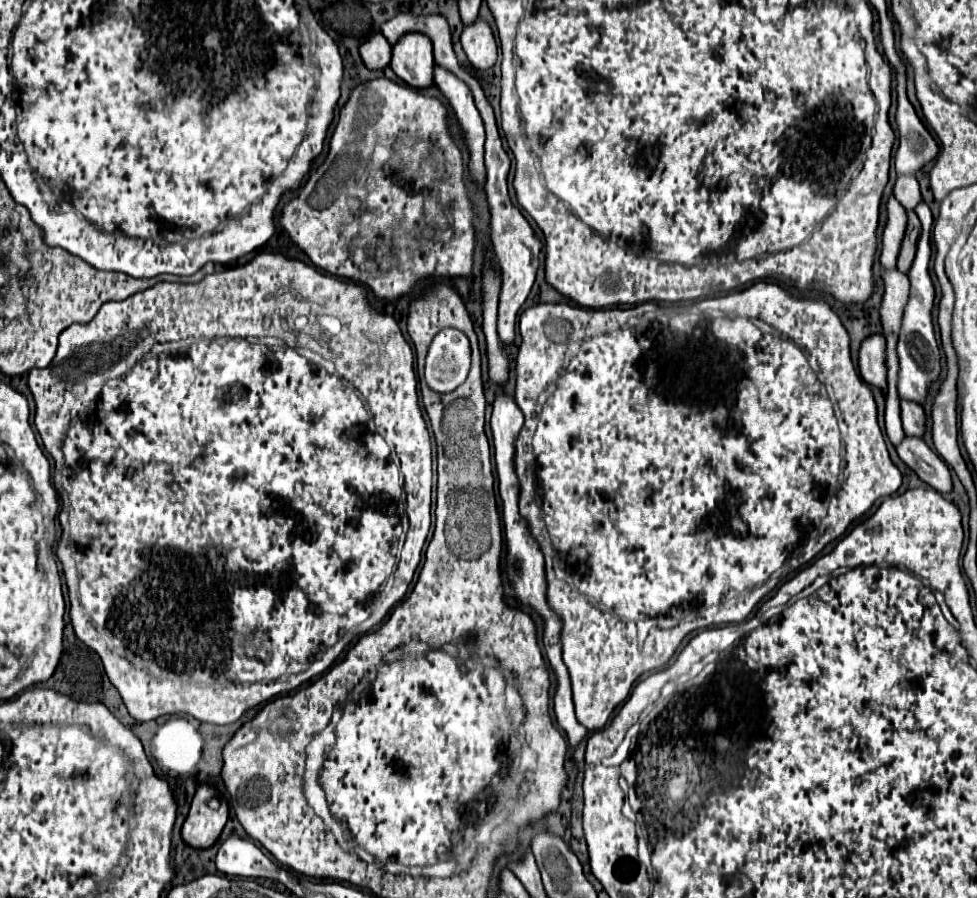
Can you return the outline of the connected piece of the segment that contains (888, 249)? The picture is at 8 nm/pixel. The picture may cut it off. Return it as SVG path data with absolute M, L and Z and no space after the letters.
M891 196L887 202L887 224L883 230L883 250L881 264L885 270L895 268L895 260L899 256L899 244L903 242L903 232L907 228L907 210Z

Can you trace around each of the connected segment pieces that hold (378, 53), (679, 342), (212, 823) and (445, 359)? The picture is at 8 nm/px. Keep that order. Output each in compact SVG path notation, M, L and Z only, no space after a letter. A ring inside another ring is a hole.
M375 34L373 38L369 38L365 44L361 44L359 52L369 70L383 70L385 66L389 66L391 44L385 40L383 34Z
M755 282L755 284L751 284L751 286L749 286L749 287L748 287L748 288L746 288L746 289L747 289L747 290L745 290L745 289L743 289L743 290L739 290L739 291L735 291L735 292L729 292L729 293L726 293L726 292L723 292L723 294L713 294L713 296L701 296L701 298L698 298L698 299L697 299L697 300L691 300L691 301L683 301L683 302L676 302L676 303L672 303L672 304L671 304L671 305L668 305L668 304L660 304L660 303L659 303L659 310L657 310L657 308L656 308L656 307L658 307L658 303L657 303L657 302L646 302L646 303L643 303L643 304L639 304L639 305L635 305L635 306L634 306L634 307L632 307L632 309L631 309L631 308L630 308L630 309L629 309L629 310L634 310L634 309L639 309L639 310L637 310L637 311L639 311L639 312L623 312L623 322L625 322L625 320L629 320L629 318L631 318L631 316L635 316L635 318L639 318L639 326L637 326L637 327L633 327L633 326L627 326L627 328L621 328L621 323L620 323L620 324L619 324L619 325L616 325L616 324L614 324L614 319L615 319L615 316L614 316L614 312L615 312L615 311L616 311L616 310L618 310L618 308L617 308L617 309L614 309L614 308L613 308L613 309L595 309L595 310L594 310L594 309L587 309L587 308L581 308L581 306L575 306L575 304L537 304L537 306L533 306L533 308L527 308L527 310L525 310L525 312L523 312L523 314L521 314L521 318L519 318L519 330L521 330L521 336L523 336L523 344L521 344L521 348L519 348L519 356L517 356L517 358L516 358L516 388L515 388L515 392L514 392L514 398L515 398L515 401L516 401L516 403L517 403L517 405L518 405L518 406L519 406L519 408L520 408L520 409L521 409L521 411L522 411L522 412L523 412L523 414L524 414L524 417L525 417L525 419L527 419L527 424L529 424L529 426L528 426L528 425L527 425L527 427L526 427L526 423L525 423L525 424L524 424L524 426L523 426L523 428L522 428L522 429L521 429L521 431L520 431L520 433L519 433L519 435L518 435L518 437L517 437L517 439L516 439L516 441L515 441L515 469L516 469L516 473L517 473L517 474L519 474L519 480L521 480L521 484L527 484L527 492L525 492L525 490L523 490L523 492L521 492L521 500L519 500L519 510L521 510L521 514L523 514L523 516L525 516L525 518L527 518L527 520L529 520L529 528L531 528L531 534L533 534L533 536L535 536L535 540L537 540L537 542L539 542L539 546L540 546L540 548L541 548L541 550L543 550L543 554L545 554L545 568L547 568L547 580L549 580L549 590L547 590L547 596L549 596L549 604L551 604L551 608L555 608L555 612L557 612L557 614L559 614L559 616L561 616L561 620L563 620L563 662L565 662L565 664L567 664L567 668L569 668L569 674L571 674L571 684L573 684L573 702L575 702L575 712L577 712L577 718L579 718L579 722L581 722L581 724L583 724L583 726L585 726L585 728L587 728L587 730L591 730L591 732L595 732L595 730L599 730L599 728L603 728L603 726L605 726L605 724L607 724L607 722L609 722L609 718L611 718L611 714L613 714L613 710L615 710L615 708L617 708L617 706L619 706L619 704L621 704L621 702L625 702L625 700L627 700L627 696L629 696L629 692L631 692L631 688L633 688L633 682L635 682L635 680L637 680L637 678L639 678L639 676L641 676L641 674L645 674L645 672L649 672L649 670L657 670L657 668L661 668L661 666L665 666L665 664L667 664L667 662L669 662L669 660L671 660L671 656L673 656L673 654L675 654L675 650L677 650L677 646L679 646L679 642L681 642L681 640L683 640L683 638L685 638L685 636L687 636L687 634L689 634L689 632L693 632L693 630L699 630L699 629L705 629L705 628L707 628L707 627L709 627L709 626L712 626L712 625L717 625L717 626L718 626L718 625L724 625L724 624L729 624L729 623L741 623L741 622L743 622L743 620L745 620L745 618L747 618L747 614L749 614L749 612L751 612L751 610L753 610L753 609L754 609L754 608L755 608L755 606L756 606L756 605L757 605L757 604L758 604L758 603L759 603L759 602L760 602L760 601L761 601L761 599L762 599L762 598L763 598L763 596L764 596L764 595L766 595L766 594L767 594L767 593L769 593L769 592L770 592L770 591L771 591L771 590L772 590L772 589L774 589L774 588L775 588L775 587L776 587L776 586L777 586L777 585L778 585L778 583L779 583L779 582L780 582L780 580L781 580L781 578L782 578L782 577L784 577L784 576L785 576L785 575L786 575L786 574L789 574L789 572L791 572L791 570L797 570L797 568L799 568L799 566L801 566L801 565L804 565L804 564L807 564L807 563L809 563L809 562L810 562L810 561L811 561L811 560L812 560L812 559L813 559L813 558L814 558L814 557L815 557L815 556L816 556L816 555L817 555L817 554L818 554L818 553L820 553L820 552L821 552L821 551L822 551L822 550L823 550L823 548L825 548L825 546L826 546L826 545L827 545L827 544L829 544L829 542L831 542L831 541L833 541L833 538L837 538L837 536L841 536L841 534L843 534L843 532L845 532L845 530L847 530L847 528L849 528L849 524L851 524L851 522L855 522L855 520L857 520L857 518L861 518L861 516L863 516L863 514L865 514L865 512L867 512L867 510L869 510L869 508L871 508L871 506L873 506L873 502L875 502L875 500L877 500L877 498L883 498L883 496L891 496L891 494L895 494L895 492L897 492L897 488L899 488L899 486L901 486L901 472L899 472L899 470L897 470L897 466L895 466L895 464L893 464L893 462L891 462L891 458L889 458L889 452L887 452L887 446L885 446L885 440L883 440L883 434L881 434L881 428L879 428L879 424L878 424L878 420L877 420L877 406L876 406L876 403L875 403L875 400L873 400L873 394L871 394L871 389L870 389L870 387L869 387L869 386L868 386L868 384L867 384L867 383L866 383L866 382L865 382L865 380L863 380L863 378L861 378L861 376L859 376L859 374L857 374L857 370L855 370L855 366L853 366L853 360L851 360L851 350L849 350L849 334L847 334L847 330L845 330L845 328L843 328L843 324L841 324L841 320L839 320L839 316L837 316L837 314L835 314L835 312L833 312L833 310L831 310L831 308L829 308L829 304L827 304L827 302L823 302L823 300L805 300L805 298L795 298L795 296L789 296L789 294L787 294L787 292L785 292L785 290L783 290L783 288L781 288L781 286L777 286L777 284L776 284L776 283L773 283L773 284L771 284L771 282ZM754 320L760 320L760 321L763 321L763 322L764 322L764 323L766 323L766 324L769 324L769 326L771 326L771 328L775 328L775 330L777 330L777 334L763 334L763 332L764 332L764 326L763 326L763 327L760 327L760 330L759 330L759 328L757 328L757 326L753 326L753 324L751 324L751 321L752 321L752 322L753 322L753 321L754 321ZM659 332L663 332L663 364L661 364L661 350L659 350L659 338L657 338L657 336L659 336ZM569 341L574 341L574 342L576 342L576 343L580 343L580 347L579 347L579 350L578 350L578 349L569 349L569 346L568 346L568 344L569 344ZM568 352L569 352L569 353L571 353L571 355L572 355L572 357L570 357L570 360L569 360L569 361L570 361L570 362L569 362L569 363L568 363L568 362L567 362L567 361L566 361L566 365L568 365L568 366L567 366L567 368L566 368L566 369L565 369L565 359L566 359L566 355L567 355L567 353L568 353ZM811 368L819 368L819 370L818 370L818 371L817 371L817 378L818 378L818 380L820 380L820 382L821 382L821 383L822 383L822 384L819 384L819 386L817 386L817 384L813 384L813 382L811 382L811 380L809 380L809 376L813 376L813 374L811 374ZM555 382L557 382L557 388L555 388L555 392L553 392L553 394L551 394L551 396L549 396L549 398L547 398L547 400L545 400L545 404L543 404L543 412L541 412L541 406L539 406L539 404L538 404L538 398L539 398L539 397L540 397L540 395L541 395L541 393L542 393L542 392L545 392L545 390L547 390L547 388L549 388L549 386L551 386L551 384L555 384ZM540 413L541 413L541 422L539 422L539 426L537 426L537 430L535 430L535 436L533 436L533 431L532 431L532 430L533 430L533 429L530 429L530 428L533 428L533 426L535 426L535 428L534 428L534 429L536 429L536 424L535 424L535 422L536 422L536 421L537 421L537 419L535 419L535 418L537 418L537 416L539 416L539 414L540 414ZM534 460L535 460L535 462L537 462L537 466L535 466L535 482L537 482L537 492L539 492L539 498L541 498L541 500L540 500L540 501L539 501L539 500L535 500L535 492L533 492L533 474L521 474L521 472L529 472L529 464L530 464L530 463L531 463L531 462L533 462L533 461L534 461ZM841 468L842 468L842 470L843 470L843 468L845 468L845 480L843 480L843 482L841 482L841 486L840 486L840 482L839 482L839 481L840 481L840 478L841 478L841 477L838 477L838 476L839 476L839 474L840 474L840 472L841 472ZM831 496L835 496L835 506L833 506L833 508L831 508L831 510L829 510L829 514L827 514L827 506L829 506L829 500L831 500ZM553 547L554 547L554 549L555 549L555 548L557 548L557 550L559 550L559 552L561 552L561 554L565 554L565 556L575 556L575 560L577 560L577 562L575 562L575 566L573 566L573 565L572 565L572 569L571 569L571 568L570 568L570 567L569 567L569 565L568 565L568 563L567 563L567 562L566 562L566 561L565 561L565 560L563 560L563 558L561 558L561 555L559 555L559 553L558 553L558 551L557 551L557 550L553 550ZM679 614L681 614L681 618L679 618L679 622L677 622L677 624L675 624L675 626L673 626L673 628L669 628L669 616L671 616L671 618L677 618L677 616L679 616Z
M203 784L197 788L197 794L191 802L191 810L181 830L181 838L191 848L197 848L197 850L211 848L223 832L223 826L229 818L229 806L227 802L221 802L219 810L211 810L207 806L207 800L213 798L215 794L217 790L213 790L211 786Z
M443 328L431 340L425 366L435 366L435 370L461 370L467 372L471 366L469 340L457 328Z

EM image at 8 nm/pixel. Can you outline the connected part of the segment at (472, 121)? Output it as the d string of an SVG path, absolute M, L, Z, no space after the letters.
M435 66L435 84L439 86L441 94L449 100L457 124L461 128L465 146L469 150L469 178L479 188L483 188L485 186L485 164L483 164L485 130L483 130L483 120L473 104L473 96L459 78L455 78L451 72L439 66Z

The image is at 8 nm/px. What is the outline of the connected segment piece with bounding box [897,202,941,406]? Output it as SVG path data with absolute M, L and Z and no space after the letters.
M921 202L917 206L917 216L923 224L923 234L917 242L917 256L915 262L909 270L909 280L911 280L911 296L905 308L905 316L903 316L903 326L901 326L901 336L899 336L899 394L903 400L911 400L923 406L927 394L929 394L929 386L939 378L941 374L941 352L935 340L935 328L933 328L933 300L935 300L935 288L933 288L933 280L929 274L929 260L931 260L931 226L933 226L933 216L931 210L925 202Z

